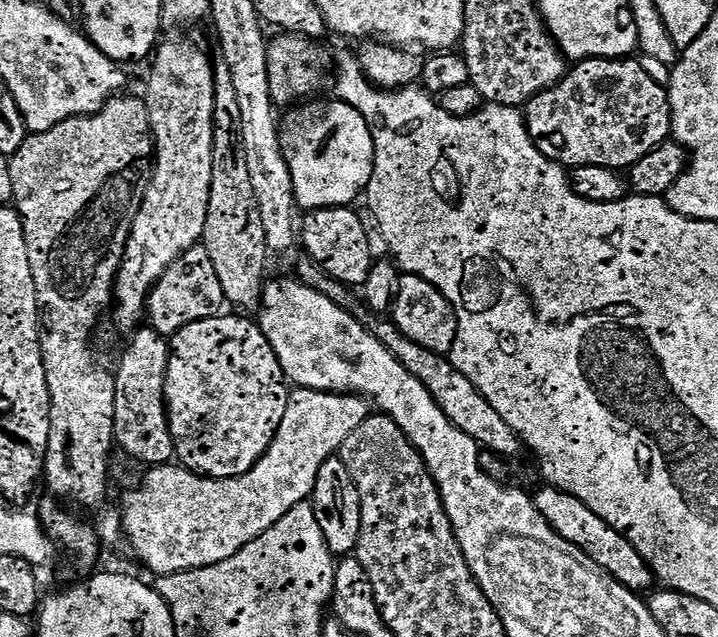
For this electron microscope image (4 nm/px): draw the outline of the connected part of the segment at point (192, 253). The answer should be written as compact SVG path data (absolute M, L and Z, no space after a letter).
M193 246L157 279L149 290L146 320L150 327L165 338L190 326L199 320L221 315L225 307L224 291L218 282L218 274L214 270L214 262L210 262L210 254L203 246Z

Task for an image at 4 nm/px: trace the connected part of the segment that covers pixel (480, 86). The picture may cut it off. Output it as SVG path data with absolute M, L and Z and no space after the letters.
M499 16L487 20L485 24L469 24L462 37L462 57L468 71L468 83L478 90L481 101L492 106L516 108L527 103L530 97L544 88L551 88L566 71L566 60L561 55L555 41L549 36L546 40L512 40L508 32L543 32L545 25L541 16Z

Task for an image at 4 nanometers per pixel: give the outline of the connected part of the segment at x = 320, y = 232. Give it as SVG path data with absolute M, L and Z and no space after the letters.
M352 206L343 208L318 208L307 213L304 229L299 229L298 236L304 239L304 248L308 251L311 263L330 279L347 286L363 286L366 274L370 274L374 263L372 244L368 241L368 232Z

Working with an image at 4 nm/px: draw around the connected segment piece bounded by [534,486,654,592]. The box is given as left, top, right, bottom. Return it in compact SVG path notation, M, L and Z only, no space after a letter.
M544 486L544 489L534 496L534 503L540 512L540 517L552 527L557 537L565 545L571 546L577 553L587 557L605 577L613 581L616 579L622 587L629 588L632 592L640 592L648 583L653 583L653 573L638 554L638 550L634 550L634 546L621 532L613 530L605 520L598 518L598 514L590 511L578 498L558 488Z

